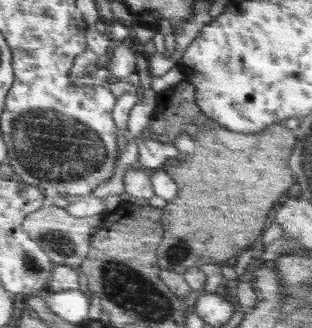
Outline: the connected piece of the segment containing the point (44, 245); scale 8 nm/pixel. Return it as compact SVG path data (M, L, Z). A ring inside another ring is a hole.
M50 203L29 214L24 219L22 228L48 254L50 260L55 261L56 264L69 266L78 272L81 262L90 250L89 240L91 236L102 226L107 215L107 213L100 213L94 216L76 218L68 214L66 209Z

